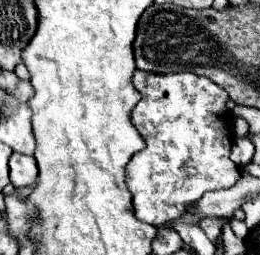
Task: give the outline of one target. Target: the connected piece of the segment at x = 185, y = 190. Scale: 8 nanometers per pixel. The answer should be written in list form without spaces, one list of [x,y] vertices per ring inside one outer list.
[[[136,70],[132,84],[142,98],[134,106],[130,120],[144,138],[146,148],[136,152],[126,168],[128,188],[134,198],[136,218],[158,228],[178,218],[206,190],[230,188],[238,182],[240,170],[228,158],[232,116],[226,110],[226,90],[192,72],[152,74]]]

